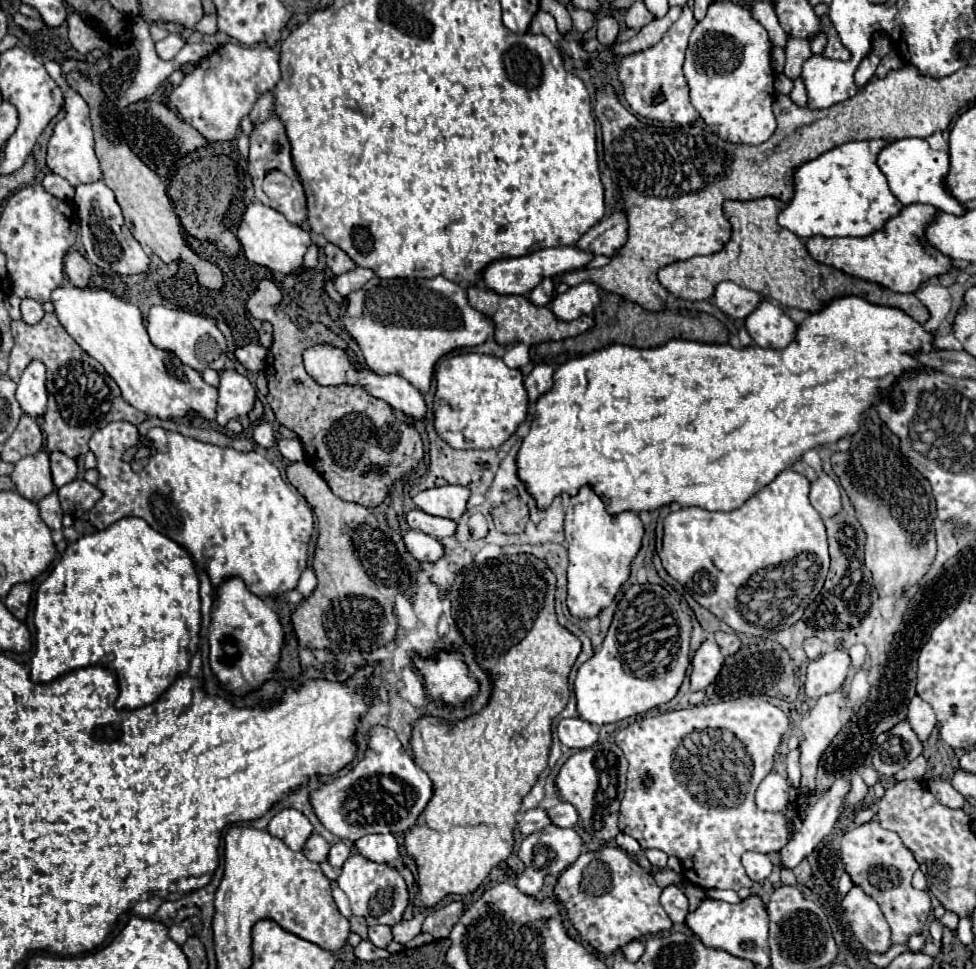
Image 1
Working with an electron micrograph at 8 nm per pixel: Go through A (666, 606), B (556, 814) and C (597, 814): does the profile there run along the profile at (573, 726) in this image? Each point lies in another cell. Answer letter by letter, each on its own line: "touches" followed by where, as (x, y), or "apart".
A: touches (587, 721)
B: apart
C: touches (588, 747)

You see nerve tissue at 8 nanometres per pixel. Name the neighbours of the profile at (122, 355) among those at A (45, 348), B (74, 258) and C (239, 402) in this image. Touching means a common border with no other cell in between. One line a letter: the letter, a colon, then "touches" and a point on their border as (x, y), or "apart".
A: touches (100, 364)
B: touches (77, 286)
C: touches (216, 403)

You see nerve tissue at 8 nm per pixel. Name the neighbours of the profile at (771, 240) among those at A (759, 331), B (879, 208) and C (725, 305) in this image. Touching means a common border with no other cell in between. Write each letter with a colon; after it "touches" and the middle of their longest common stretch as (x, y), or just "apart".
A: touches (776, 303)
B: touches (787, 228)
C: touches (740, 286)

